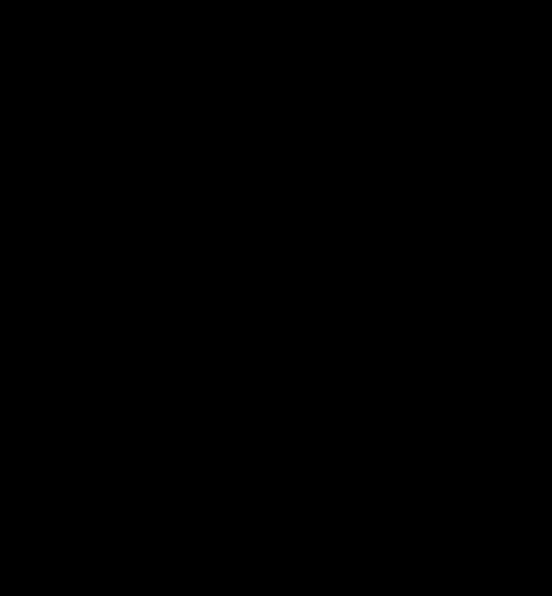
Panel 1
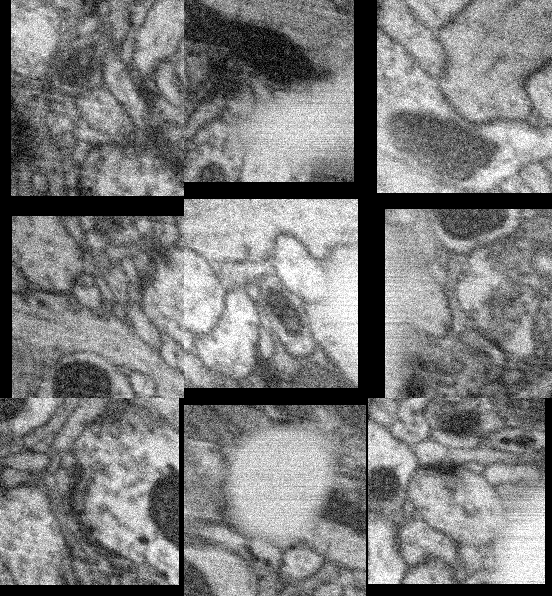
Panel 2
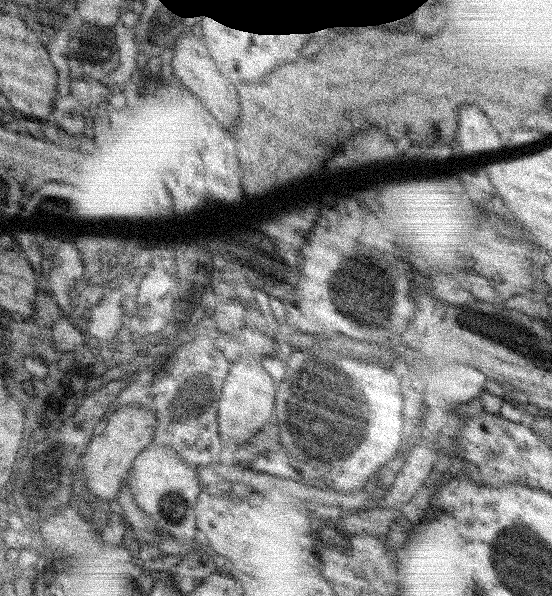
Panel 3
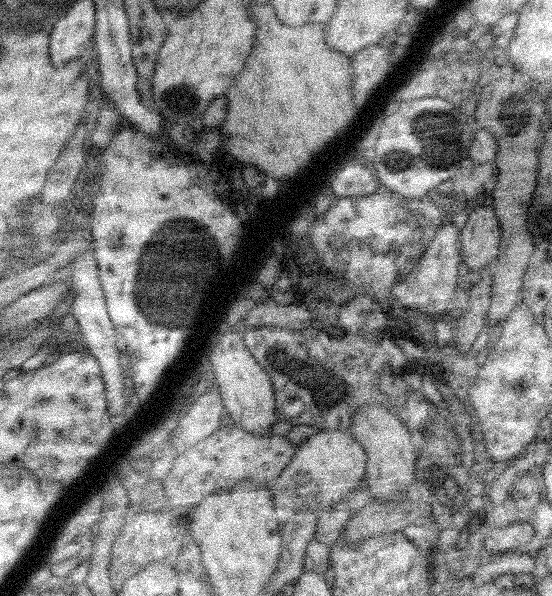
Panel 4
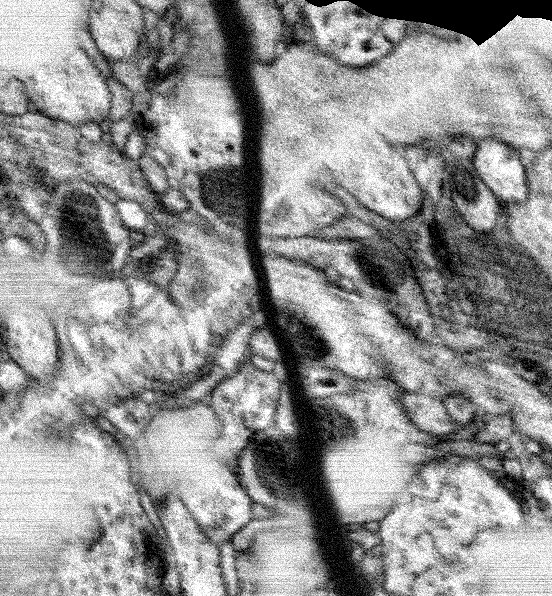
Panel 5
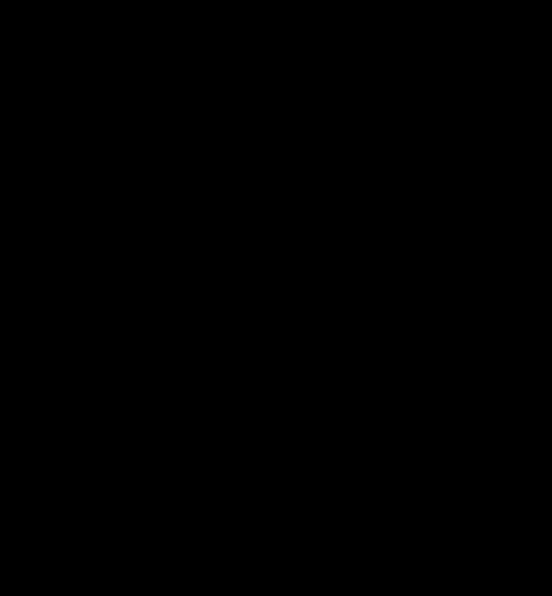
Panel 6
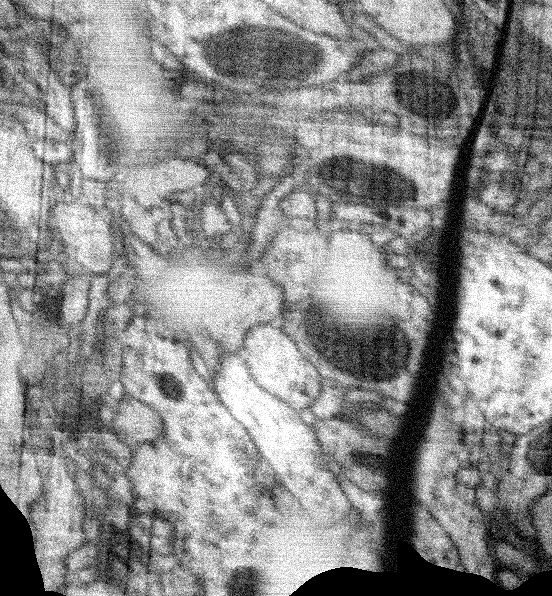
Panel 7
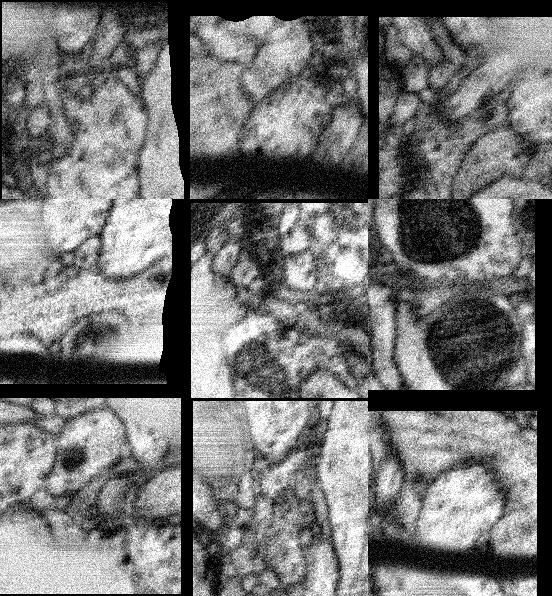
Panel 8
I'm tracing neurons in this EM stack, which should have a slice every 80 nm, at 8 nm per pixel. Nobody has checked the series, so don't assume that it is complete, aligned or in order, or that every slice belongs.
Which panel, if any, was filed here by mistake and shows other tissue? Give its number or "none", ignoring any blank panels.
none

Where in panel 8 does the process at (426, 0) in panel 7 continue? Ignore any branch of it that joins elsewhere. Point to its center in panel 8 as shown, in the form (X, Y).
(459, 507)

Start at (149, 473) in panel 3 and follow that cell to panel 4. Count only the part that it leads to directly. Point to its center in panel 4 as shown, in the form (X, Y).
(328, 465)

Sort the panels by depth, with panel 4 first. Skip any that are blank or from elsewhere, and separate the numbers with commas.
4, 8, 3, 2, 5, 7

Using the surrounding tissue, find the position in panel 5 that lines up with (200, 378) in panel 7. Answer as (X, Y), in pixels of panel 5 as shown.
(136, 483)

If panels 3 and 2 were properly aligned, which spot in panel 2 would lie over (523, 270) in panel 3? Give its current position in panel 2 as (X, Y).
(357, 451)

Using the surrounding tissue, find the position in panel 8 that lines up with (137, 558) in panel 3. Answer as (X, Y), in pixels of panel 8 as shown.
(107, 506)

